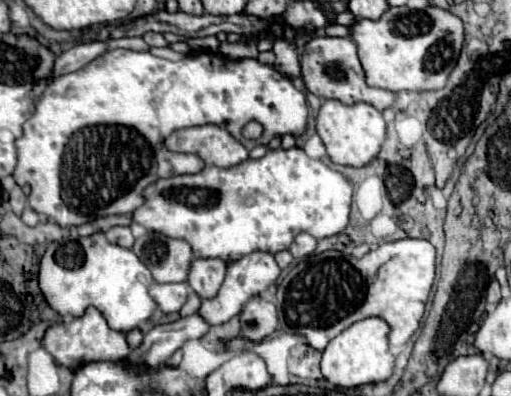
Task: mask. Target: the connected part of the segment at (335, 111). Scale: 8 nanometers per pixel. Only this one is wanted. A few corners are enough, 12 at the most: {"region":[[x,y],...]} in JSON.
{"region":[[325,100],[315,128],[333,164],[365,166],[385,120],[365,102]]}

